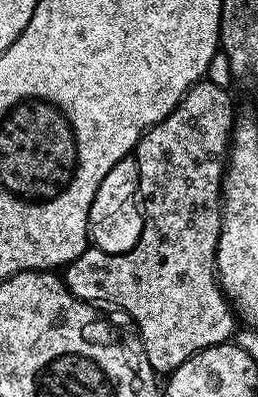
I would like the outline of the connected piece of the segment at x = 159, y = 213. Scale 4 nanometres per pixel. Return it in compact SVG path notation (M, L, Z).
M211 80L198 81L183 96L181 103L177 103L174 111L165 119L161 119L161 123L152 125L144 133L143 138L135 144L133 156L139 172L138 196L141 198L141 212L143 214L143 230L139 236L138 243L127 253L106 253L100 249L88 247L84 249L83 254L76 261L72 261L65 269L65 280L69 291L74 297L92 303L104 301L107 305L116 305L117 308L124 309L135 320L135 325L139 328L139 333L137 333L138 340L142 341L145 355L149 359L149 363L154 367L156 374L159 375L174 373L177 367L181 367L181 363L185 363L185 359L189 359L193 354L201 352L202 349L208 349L214 345L228 344L237 333L237 326L235 327L235 321L237 322L236 310L231 308L231 302L224 297L215 272L217 243L223 226L223 170L227 163L227 151L231 147L231 131L235 127L237 112L235 113L235 105L231 102L230 95L217 82Z

